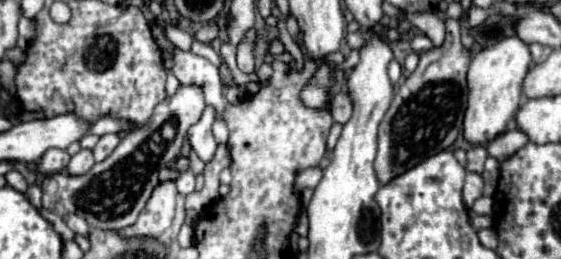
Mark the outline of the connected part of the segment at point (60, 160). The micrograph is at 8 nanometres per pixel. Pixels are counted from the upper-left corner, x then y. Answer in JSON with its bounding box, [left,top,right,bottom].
[37,149,71,175]

